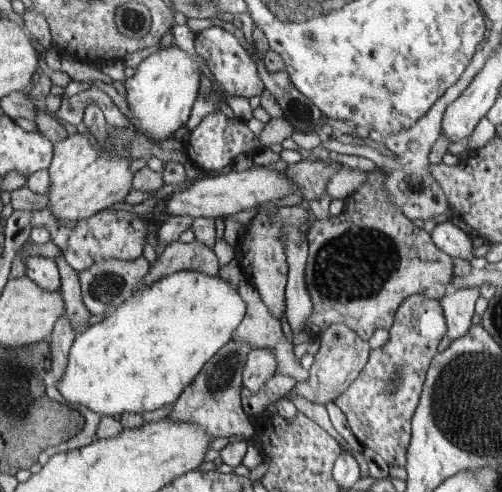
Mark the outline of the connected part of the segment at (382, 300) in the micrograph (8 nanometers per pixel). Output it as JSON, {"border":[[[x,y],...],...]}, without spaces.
{"border":[[[381,167],[377,168],[377,170],[371,170],[371,172],[367,171],[365,184],[358,186],[356,192],[345,200],[345,209],[343,209],[342,213],[339,215],[331,215],[329,219],[325,220],[313,219],[309,226],[306,237],[308,239],[309,257],[307,257],[307,267],[305,267],[305,286],[307,286],[307,292],[311,296],[311,302],[313,302],[313,311],[307,317],[307,325],[315,324],[315,326],[319,326],[321,332],[315,339],[319,339],[319,336],[323,335],[323,332],[331,324],[343,323],[350,330],[353,330],[362,340],[368,341],[377,328],[385,328],[387,331],[390,330],[395,320],[395,311],[397,311],[397,307],[401,306],[403,299],[411,295],[424,295],[430,299],[440,299],[445,293],[449,292],[449,281],[451,281],[453,274],[456,273],[455,264],[453,264],[451,256],[437,248],[427,231],[415,226],[410,218],[407,218],[397,206],[390,202],[390,199],[386,196],[382,188],[387,178],[388,174]]]}

